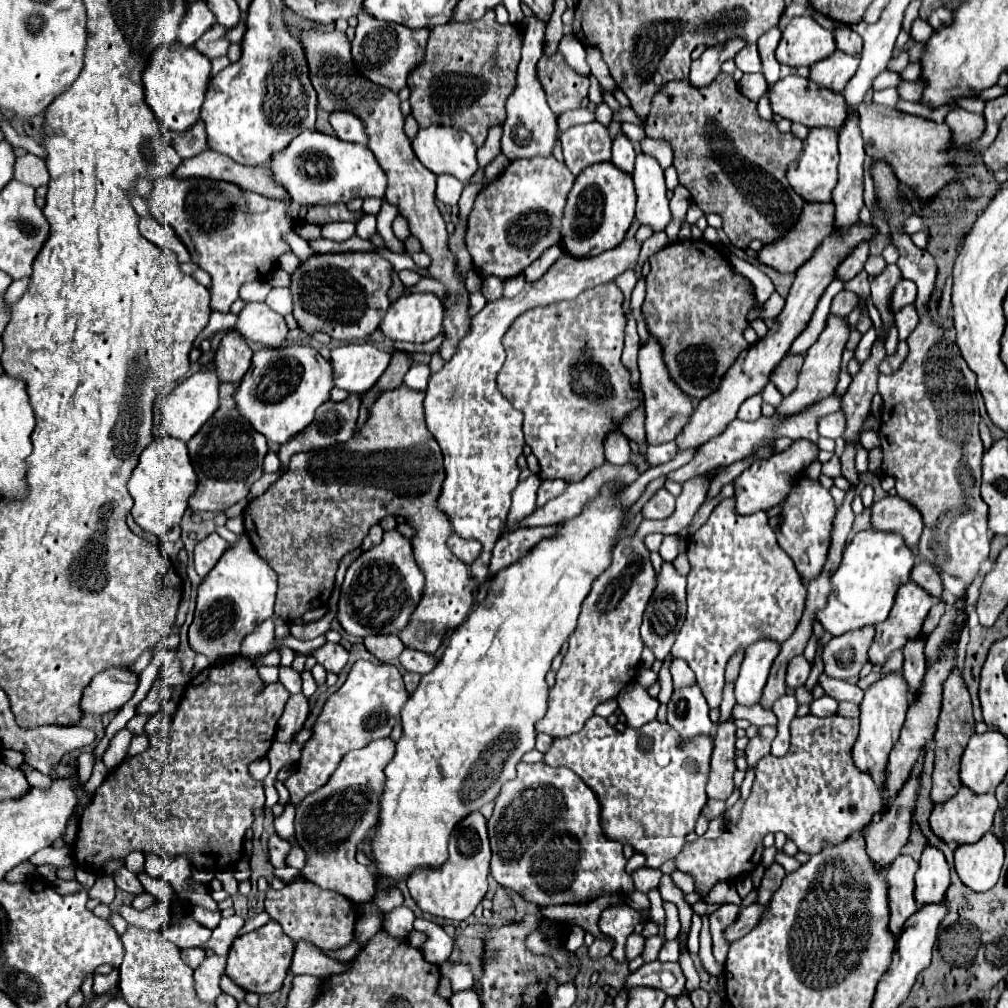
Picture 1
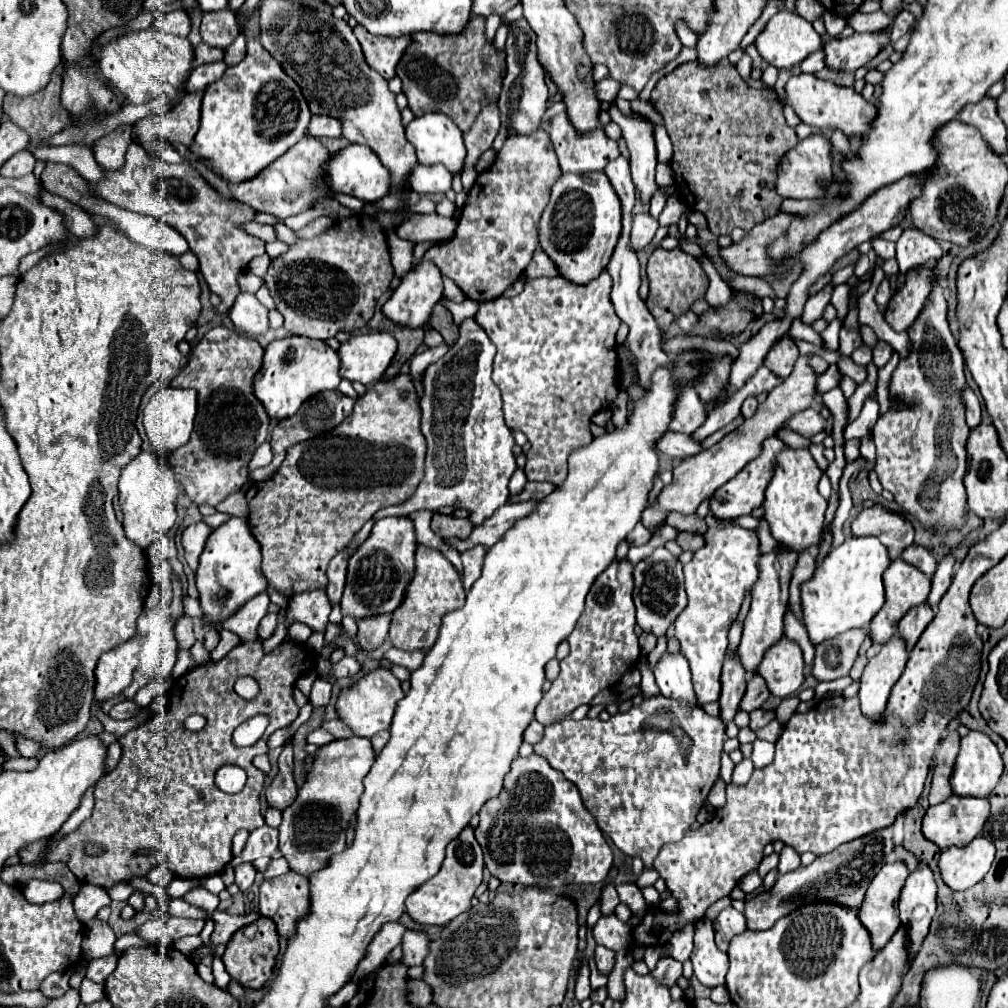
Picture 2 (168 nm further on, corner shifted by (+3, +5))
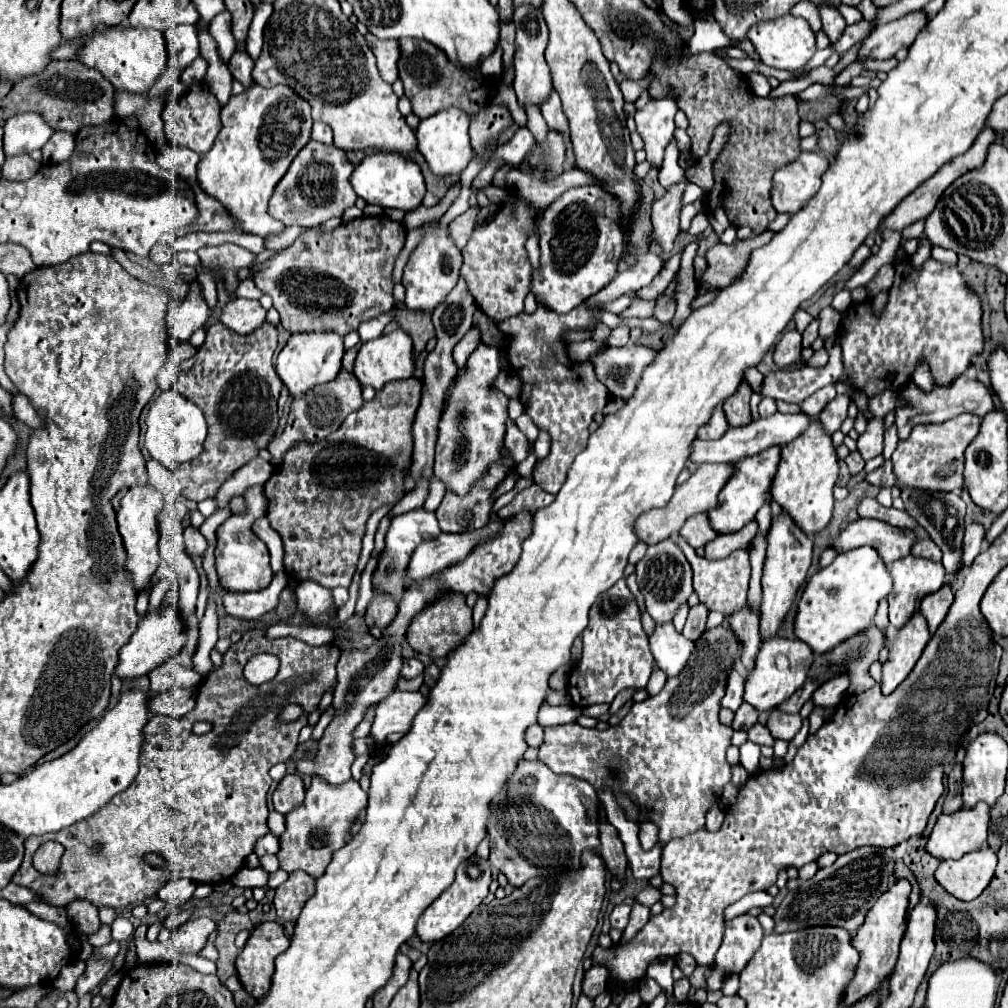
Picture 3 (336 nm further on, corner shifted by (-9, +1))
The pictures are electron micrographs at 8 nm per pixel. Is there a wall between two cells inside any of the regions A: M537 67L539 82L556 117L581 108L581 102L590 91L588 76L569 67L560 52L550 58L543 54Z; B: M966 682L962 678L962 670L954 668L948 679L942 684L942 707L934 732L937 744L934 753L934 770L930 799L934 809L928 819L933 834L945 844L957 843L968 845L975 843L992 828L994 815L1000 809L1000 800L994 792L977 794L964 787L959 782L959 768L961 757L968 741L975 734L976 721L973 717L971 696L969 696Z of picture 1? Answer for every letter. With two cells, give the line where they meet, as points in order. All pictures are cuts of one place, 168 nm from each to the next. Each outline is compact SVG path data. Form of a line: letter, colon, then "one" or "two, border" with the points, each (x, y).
A: one
B: two, border (961, 785), (953, 796), (943, 802), (934, 804)

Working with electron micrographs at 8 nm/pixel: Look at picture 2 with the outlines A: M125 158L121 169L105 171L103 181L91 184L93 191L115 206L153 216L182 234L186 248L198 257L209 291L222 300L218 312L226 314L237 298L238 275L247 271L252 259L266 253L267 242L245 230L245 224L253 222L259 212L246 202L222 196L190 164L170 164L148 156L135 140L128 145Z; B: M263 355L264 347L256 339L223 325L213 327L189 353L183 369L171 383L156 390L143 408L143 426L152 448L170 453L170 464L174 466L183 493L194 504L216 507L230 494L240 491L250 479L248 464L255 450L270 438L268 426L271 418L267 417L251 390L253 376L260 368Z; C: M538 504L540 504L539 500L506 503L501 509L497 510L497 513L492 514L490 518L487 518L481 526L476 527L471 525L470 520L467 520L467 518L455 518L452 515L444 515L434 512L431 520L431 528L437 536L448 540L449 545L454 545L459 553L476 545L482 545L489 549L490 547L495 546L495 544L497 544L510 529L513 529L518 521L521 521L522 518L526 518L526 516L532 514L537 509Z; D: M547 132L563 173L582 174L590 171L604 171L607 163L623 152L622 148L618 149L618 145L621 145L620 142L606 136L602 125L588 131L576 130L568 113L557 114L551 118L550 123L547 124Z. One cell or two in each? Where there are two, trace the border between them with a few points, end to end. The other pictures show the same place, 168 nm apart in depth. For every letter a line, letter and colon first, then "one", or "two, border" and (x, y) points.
A: one
B: two, border (169, 385), (193, 387), (197, 391), (196, 416), (190, 435), (183, 445), (170, 453)
C: two, border (474, 526), (464, 540), (448, 540)
D: one

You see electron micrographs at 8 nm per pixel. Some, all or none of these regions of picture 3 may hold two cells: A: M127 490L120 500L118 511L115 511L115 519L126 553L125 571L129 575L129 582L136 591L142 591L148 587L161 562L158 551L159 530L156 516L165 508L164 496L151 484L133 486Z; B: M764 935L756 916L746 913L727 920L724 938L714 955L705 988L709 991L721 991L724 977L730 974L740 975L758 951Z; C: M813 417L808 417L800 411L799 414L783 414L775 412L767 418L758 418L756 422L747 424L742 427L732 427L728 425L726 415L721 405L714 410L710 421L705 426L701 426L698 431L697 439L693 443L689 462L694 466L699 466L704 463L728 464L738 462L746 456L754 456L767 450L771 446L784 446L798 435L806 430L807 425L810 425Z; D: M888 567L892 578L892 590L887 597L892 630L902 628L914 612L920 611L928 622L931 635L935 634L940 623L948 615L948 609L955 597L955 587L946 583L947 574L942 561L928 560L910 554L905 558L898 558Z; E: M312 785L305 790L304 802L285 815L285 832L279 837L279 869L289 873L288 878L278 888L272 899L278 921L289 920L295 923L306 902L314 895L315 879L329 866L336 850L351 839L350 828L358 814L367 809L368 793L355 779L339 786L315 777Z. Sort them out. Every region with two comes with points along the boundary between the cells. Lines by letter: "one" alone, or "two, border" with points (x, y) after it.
A: one
B: one
C: two, border (729, 426), (720, 437), (715, 439), (697, 439)
D: two, border (945, 583), (928, 593), (920, 601), (919, 610)
E: two, border (288, 872), (301, 869), (314, 879)

